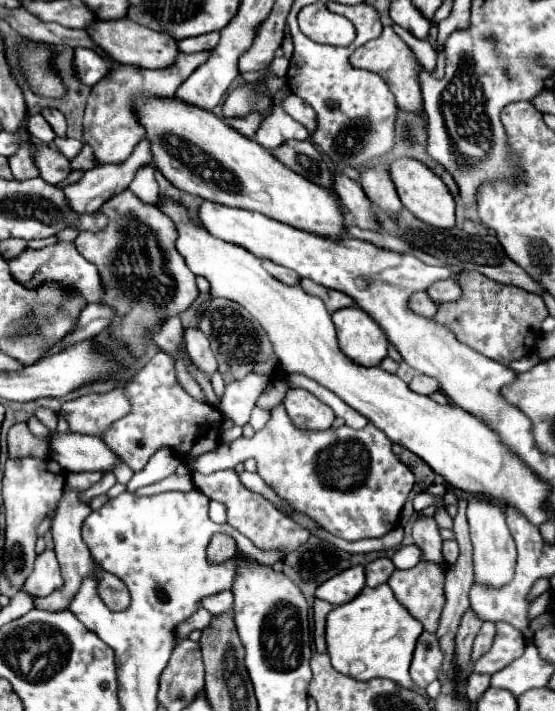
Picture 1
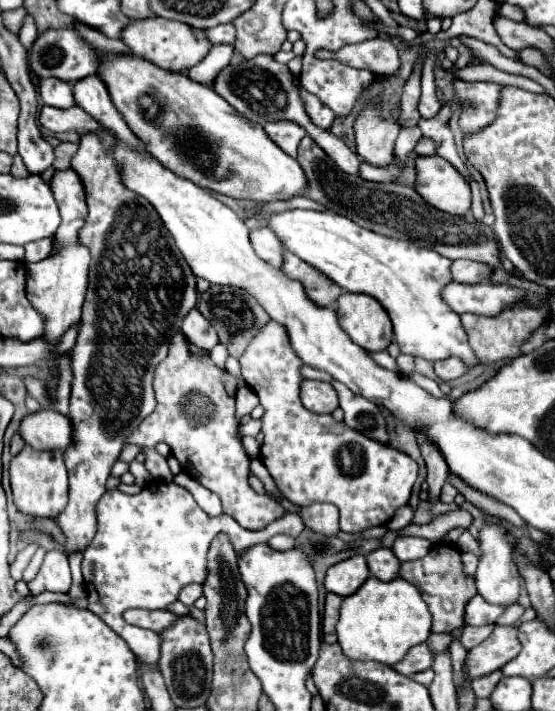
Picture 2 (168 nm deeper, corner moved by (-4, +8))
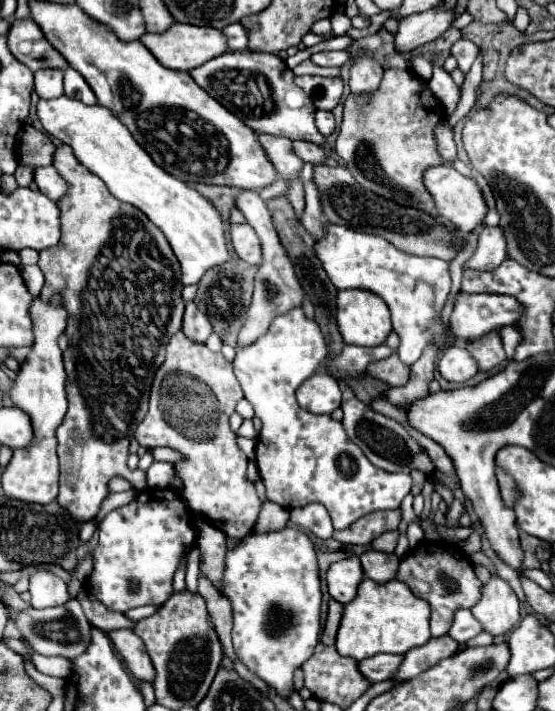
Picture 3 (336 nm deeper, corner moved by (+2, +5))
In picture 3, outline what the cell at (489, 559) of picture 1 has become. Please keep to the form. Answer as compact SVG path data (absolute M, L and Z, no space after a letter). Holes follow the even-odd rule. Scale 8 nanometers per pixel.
M490 576L490 580L482 586L482 598L472 606L472 614L492 636L506 634L520 618L518 610L518 596L500 576Z

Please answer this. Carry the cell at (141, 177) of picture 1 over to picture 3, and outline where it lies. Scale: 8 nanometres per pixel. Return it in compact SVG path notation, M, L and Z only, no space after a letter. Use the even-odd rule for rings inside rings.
M74 68L64 70L64 92L68 98L76 98L88 106L96 104L96 96L94 96L92 88L86 84L84 76L80 72L76 72Z

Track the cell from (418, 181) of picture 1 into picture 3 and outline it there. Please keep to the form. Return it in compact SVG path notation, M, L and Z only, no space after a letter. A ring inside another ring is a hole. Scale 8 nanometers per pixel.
M442 164L442 166L432 166L424 172L424 186L434 200L438 214L442 218L454 222L454 226L458 226L460 232L472 232L482 226L482 220L484 220L488 208L484 204L478 184L472 178L466 178L460 172L456 172L452 166Z

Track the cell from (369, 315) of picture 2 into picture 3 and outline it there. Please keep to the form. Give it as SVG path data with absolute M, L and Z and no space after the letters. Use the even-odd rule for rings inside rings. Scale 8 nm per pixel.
M342 290L336 298L338 330L346 344L380 346L392 330L382 298L366 290Z

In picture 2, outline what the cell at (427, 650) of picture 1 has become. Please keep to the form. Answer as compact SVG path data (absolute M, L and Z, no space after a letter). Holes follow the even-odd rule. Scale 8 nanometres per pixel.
M420 643L420 645L412 647L412 649L404 655L404 659L402 659L400 663L392 665L392 669L394 669L394 671L400 671L400 675L412 677L414 673L420 673L420 671L430 669L432 659L434 659L434 655L432 655L432 651L428 649L428 645L426 645L426 643Z

